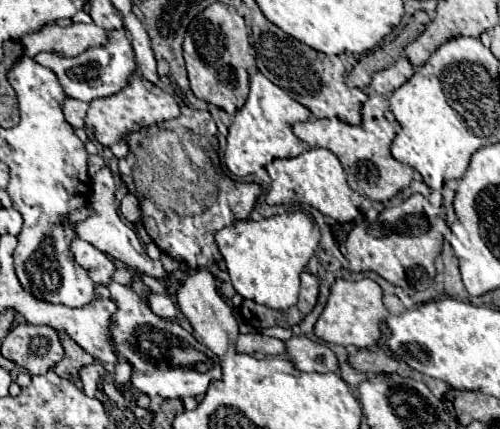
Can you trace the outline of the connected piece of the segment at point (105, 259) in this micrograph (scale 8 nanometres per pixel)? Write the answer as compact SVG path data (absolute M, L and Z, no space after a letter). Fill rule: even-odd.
M73 239L71 243L71 251L75 255L75 261L87 269L89 277L99 283L99 285L109 285L113 281L113 273L115 273L115 265L111 261L109 255L101 253L99 249L95 249L93 245L89 245L87 241L81 239Z

